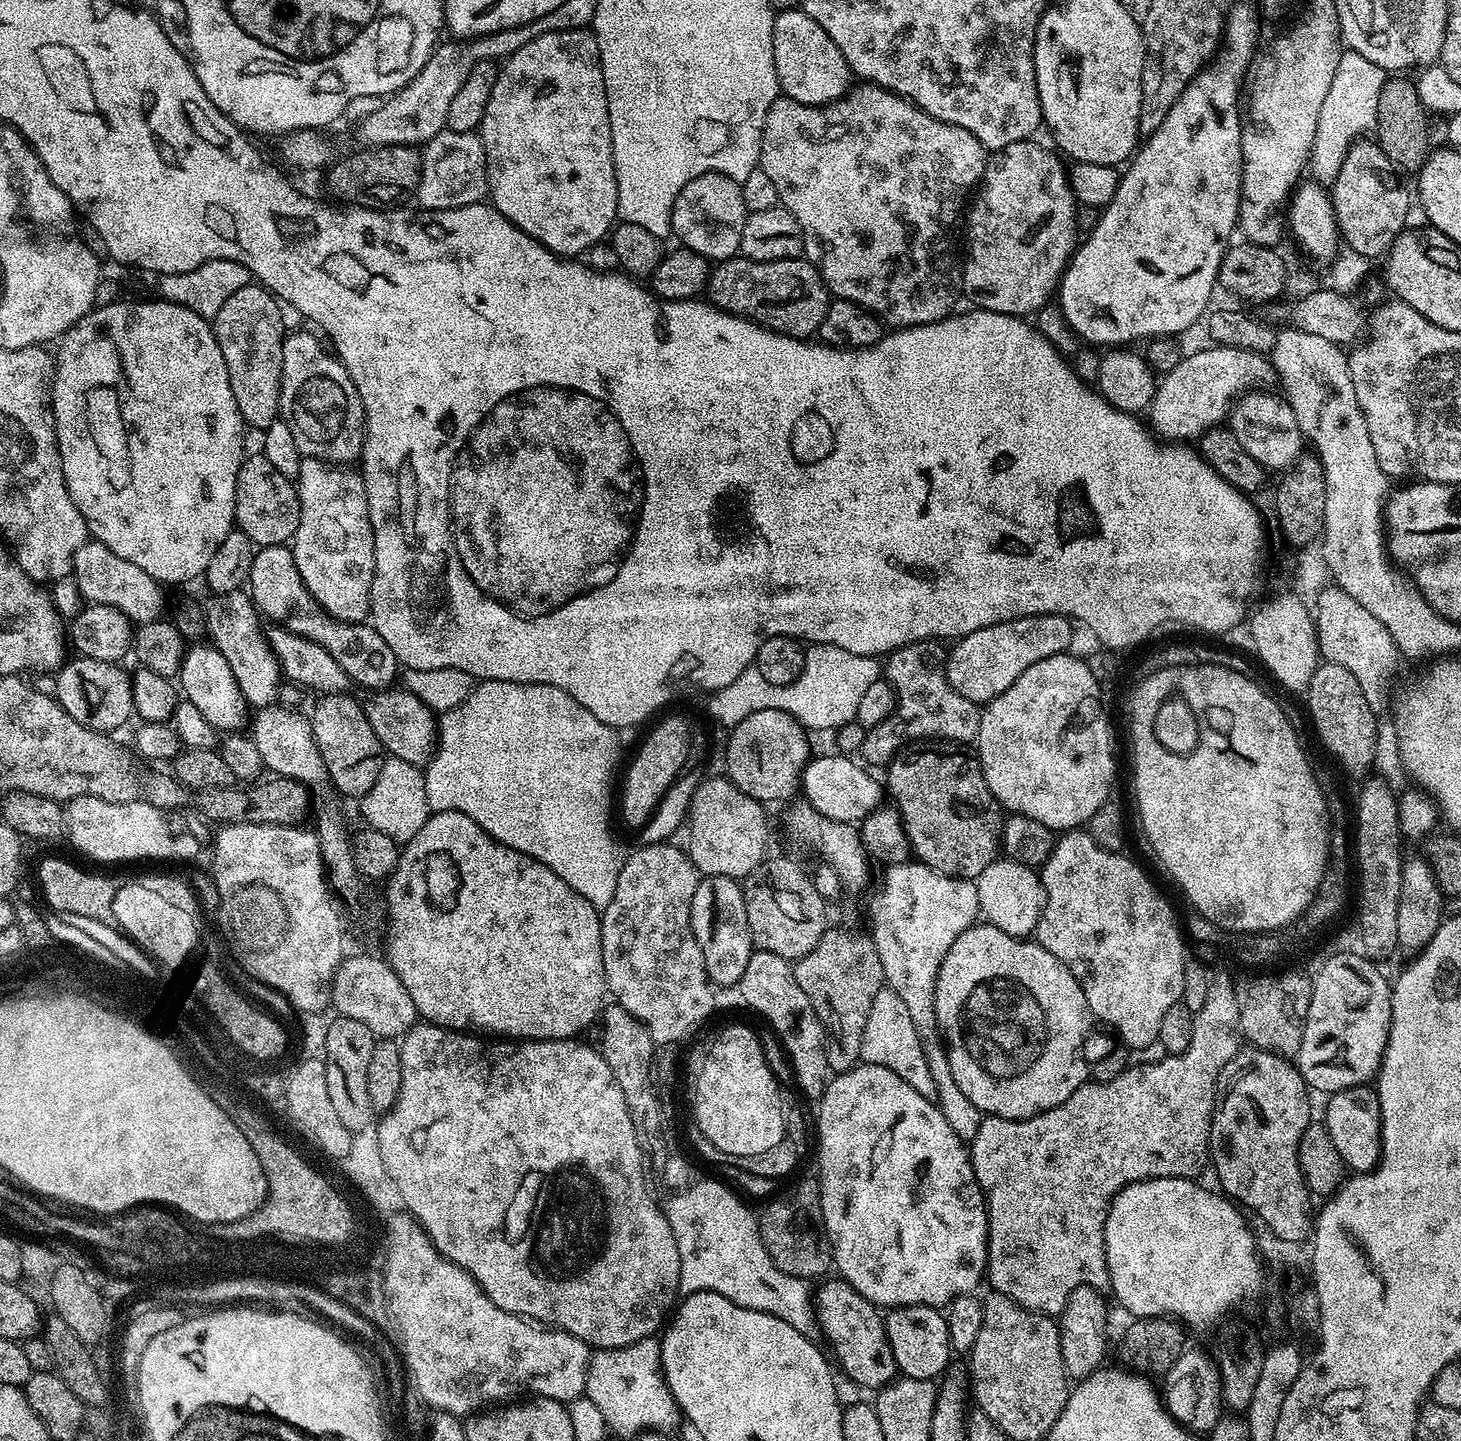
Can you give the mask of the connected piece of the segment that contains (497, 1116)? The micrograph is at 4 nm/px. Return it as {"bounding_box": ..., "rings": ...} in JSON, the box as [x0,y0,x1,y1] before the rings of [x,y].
{"bounding_box":[376,1022,679,1350],"rings":[[[417,1022],[412,1025],[412,1029],[409,1032],[404,1033],[399,1041],[400,1057],[402,1058],[402,1090],[398,1096],[398,1102],[391,1111],[383,1115],[381,1120],[384,1121],[381,1124],[379,1121],[376,1132],[378,1134],[382,1162],[385,1163],[385,1168],[390,1174],[390,1178],[394,1180],[398,1190],[402,1192],[402,1199],[407,1211],[429,1232],[433,1244],[436,1245],[436,1248],[445,1258],[457,1264],[462,1270],[469,1272],[478,1281],[484,1293],[490,1298],[490,1302],[494,1302],[494,1306],[498,1306],[507,1312],[512,1312],[516,1316],[523,1316],[533,1322],[539,1322],[545,1326],[555,1326],[562,1332],[574,1334],[574,1338],[586,1342],[596,1350],[601,1348],[621,1348],[622,1346],[630,1346],[639,1340],[655,1337],[661,1331],[662,1322],[669,1319],[670,1313],[677,1303],[679,1293],[678,1243],[674,1238],[674,1230],[671,1229],[670,1222],[665,1216],[665,1209],[661,1205],[656,1205],[655,1198],[648,1193],[648,1184],[644,1181],[646,1156],[640,1151],[634,1125],[630,1120],[630,1113],[626,1106],[626,1100],[623,1097],[621,1087],[618,1086],[617,1079],[614,1078],[614,1072],[610,1070],[610,1066],[607,1065],[606,1058],[599,1047],[594,1046],[594,1048],[591,1048],[588,1044],[579,1044],[580,1042],[576,1038],[570,1040],[513,1040],[511,1038],[500,1038],[495,1042],[489,1042],[476,1034],[458,1032],[450,1028],[439,1028],[437,1024]]]}

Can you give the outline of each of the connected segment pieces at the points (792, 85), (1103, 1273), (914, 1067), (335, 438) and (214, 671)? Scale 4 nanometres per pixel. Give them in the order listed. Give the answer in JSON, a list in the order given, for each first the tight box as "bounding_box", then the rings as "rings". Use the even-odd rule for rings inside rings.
[{"bounding_box":[774,8,854,107],"rings":[[[786,8],[776,12],[774,22],[774,70],[778,70],[781,93],[794,102],[821,107],[847,96],[854,84],[854,77],[842,50],[834,46],[830,34],[818,26],[800,8]]]},{"bounding_box":[970,975,1242,1318],"rings":[[[1213,975],[1210,994],[1206,994],[1206,1002],[1202,1005],[1202,1010],[1198,1010],[1192,1017],[1194,1022],[1192,1041],[1190,1046],[1186,1046],[1186,1050],[1182,1050],[1182,1054],[1167,1055],[1157,1064],[1140,1067],[1130,1066],[1118,1078],[1114,1078],[1114,1082],[1106,1082],[1105,1084],[1085,1082],[1081,1088],[1074,1090],[1074,1094],[1070,1094],[1070,1098],[1066,1098],[1066,1102],[1062,1102],[1060,1107],[1040,1112],[1028,1120],[1007,1120],[989,1115],[985,1115],[981,1119],[978,1134],[974,1134],[974,1138],[970,1141],[970,1155],[976,1180],[984,1192],[984,1207],[988,1210],[986,1284],[989,1284],[989,1289],[992,1292],[1000,1292],[1003,1296],[1008,1296],[1014,1303],[1030,1309],[1031,1312],[1043,1312],[1046,1316],[1056,1318],[1063,1312],[1066,1302],[1074,1290],[1078,1290],[1082,1286],[1101,1290],[1109,1287],[1104,1227],[1108,1217],[1108,1206],[1111,1204],[1112,1198],[1119,1194],[1126,1185],[1139,1180],[1182,1178],[1183,1176],[1199,1177],[1200,1167],[1206,1164],[1209,1159],[1208,1135],[1212,1125],[1212,1111],[1216,1105],[1216,1082],[1226,1066],[1226,1062],[1230,1062],[1230,1058],[1234,1058],[1242,1047],[1240,1002],[1241,997],[1236,996],[1235,986],[1224,976]]]},{"bounding_box":[860,986,936,1101],"rings":[[[887,986],[874,994],[874,1002],[870,1006],[870,1014],[866,1014],[866,1030],[860,1047],[860,1060],[865,1064],[886,1066],[886,1070],[894,1070],[902,1082],[910,1082],[922,1098],[930,1101],[936,1099],[934,1078],[930,1078],[930,1066],[926,1066],[926,1058],[922,1054],[922,1042],[918,1038],[918,1030],[914,1030],[914,1022],[910,1022],[910,1014],[902,998],[894,994]]]},{"bounding_box":[280,331,366,466],"rings":[[[289,331],[285,335],[282,346],[284,365],[280,379],[280,416],[286,426],[290,426],[290,434],[294,434],[294,442],[301,457],[313,456],[330,464],[348,466],[359,461],[364,451],[366,429],[362,398],[346,366],[329,351],[325,341],[315,331],[312,332]]]},{"bounding_box":[178,642,250,730],"rings":[[[204,642],[193,643],[185,651],[178,677],[183,699],[194,702],[194,706],[198,706],[198,711],[202,713],[202,718],[206,718],[206,722],[210,722],[213,728],[217,730],[243,729],[240,727],[243,724],[245,727],[249,719],[250,705],[244,700],[242,690],[238,688],[234,670],[230,670],[230,662],[226,662],[226,658],[222,658],[222,654],[214,646],[205,644]]]}]

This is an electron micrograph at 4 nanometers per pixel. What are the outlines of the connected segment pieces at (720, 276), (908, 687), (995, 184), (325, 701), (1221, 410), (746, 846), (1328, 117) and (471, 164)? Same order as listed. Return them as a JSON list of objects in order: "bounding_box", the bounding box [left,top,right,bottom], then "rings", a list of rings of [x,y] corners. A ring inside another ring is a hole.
[{"bounding_box":[707,254,830,338],"rings":[[[739,254],[731,260],[721,260],[708,273],[707,299],[716,308],[729,312],[732,316],[741,316],[743,320],[754,320],[770,332],[781,332],[783,336],[812,338],[819,333],[822,318],[830,303],[830,293],[820,277],[818,269],[807,258],[795,260],[748,260]]]},{"bounding_box":[859,640,981,765],"rings":[[[919,640],[887,653],[882,672],[894,689],[894,707],[891,716],[878,726],[867,729],[859,755],[865,756],[863,759],[869,765],[887,765],[905,746],[925,738],[961,746],[971,745],[975,741],[980,729],[981,705],[970,702],[970,698],[962,698],[962,694],[950,686],[946,648],[940,644],[943,643],[936,640]]]},{"bounding_box":[961,139,1078,318],"rings":[[[1027,139],[1011,143],[997,149],[987,159],[984,178],[977,191],[979,194],[971,201],[966,214],[966,254],[961,269],[961,291],[963,297],[981,311],[1021,318],[1035,315],[1053,299],[1059,289],[1061,274],[1078,246],[1078,202],[1068,184],[1065,163],[1062,164],[1063,159],[1053,149],[1050,151],[1036,142]]]},{"bounding_box":[310,694,386,799],"rings":[[[324,694],[317,700],[320,701],[310,712],[310,719],[318,750],[322,750],[322,762],[326,762],[328,776],[337,791],[343,797],[359,799],[371,790],[381,774],[386,759],[382,742],[378,742],[378,734],[374,734],[374,726],[370,726],[364,705],[357,697],[355,700],[352,694]]]},{"bounding_box":[1146,347,1277,441],"rings":[[[1207,347],[1201,352],[1189,351],[1184,354],[1178,366],[1163,373],[1162,379],[1156,385],[1156,393],[1146,416],[1150,421],[1151,431],[1161,441],[1195,441],[1229,419],[1237,398],[1277,383],[1276,369],[1272,367],[1268,356],[1259,356],[1257,352],[1237,348]]]},{"bounding_box":[686,779,770,880],"rings":[[[701,779],[693,792],[686,821],[686,851],[701,877],[728,876],[740,880],[757,868],[767,855],[770,840],[770,824],[765,811],[767,809],[761,801],[742,794],[731,780]]]},{"bounding_box":[1310,50,1385,185],"rings":[[[1351,50],[1343,53],[1330,84],[1329,93],[1323,99],[1321,114],[1318,115],[1317,133],[1314,135],[1310,159],[1311,179],[1315,183],[1332,185],[1342,170],[1342,162],[1346,162],[1350,146],[1357,140],[1367,137],[1375,129],[1378,94],[1382,94],[1385,79],[1384,69],[1374,66],[1370,58],[1362,58],[1362,54]]]},{"bounding_box":[416,128,488,211],"rings":[[[447,128],[428,141],[421,153],[416,200],[425,211],[461,208],[481,203],[488,193],[485,148],[476,132],[450,131]]]}]

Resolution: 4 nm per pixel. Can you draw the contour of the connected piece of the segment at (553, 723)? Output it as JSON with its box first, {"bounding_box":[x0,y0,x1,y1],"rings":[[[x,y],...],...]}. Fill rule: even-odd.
{"bounding_box":[423,680,626,910],"rings":[[[481,680],[473,687],[468,697],[461,702],[460,705],[454,706],[452,709],[445,711],[438,720],[438,739],[436,741],[436,753],[432,756],[432,761],[423,769],[425,776],[426,798],[432,812],[461,812],[470,818],[474,818],[474,822],[478,822],[478,826],[482,826],[482,830],[486,830],[488,836],[492,836],[500,844],[510,846],[514,850],[518,850],[522,854],[526,854],[530,858],[534,858],[538,862],[542,862],[546,866],[550,866],[550,870],[554,870],[562,878],[562,882],[566,882],[566,886],[570,886],[570,890],[574,890],[578,894],[582,894],[582,898],[586,898],[586,902],[590,902],[597,910],[603,910],[606,906],[610,906],[610,902],[614,898],[614,890],[618,887],[618,874],[622,874],[622,866],[626,859],[625,849],[620,849],[616,845],[616,840],[612,837],[612,816],[608,813],[608,807],[613,807],[614,796],[612,800],[612,779],[616,776],[616,763],[620,760],[620,740],[617,729],[611,728],[606,722],[602,722],[598,718],[594,718],[594,714],[590,714],[590,710],[586,710],[586,706],[582,706],[574,698],[570,698],[570,694],[566,694],[562,690],[558,690],[554,686],[546,686],[545,684],[519,684],[518,682],[510,682],[509,680]]]}

